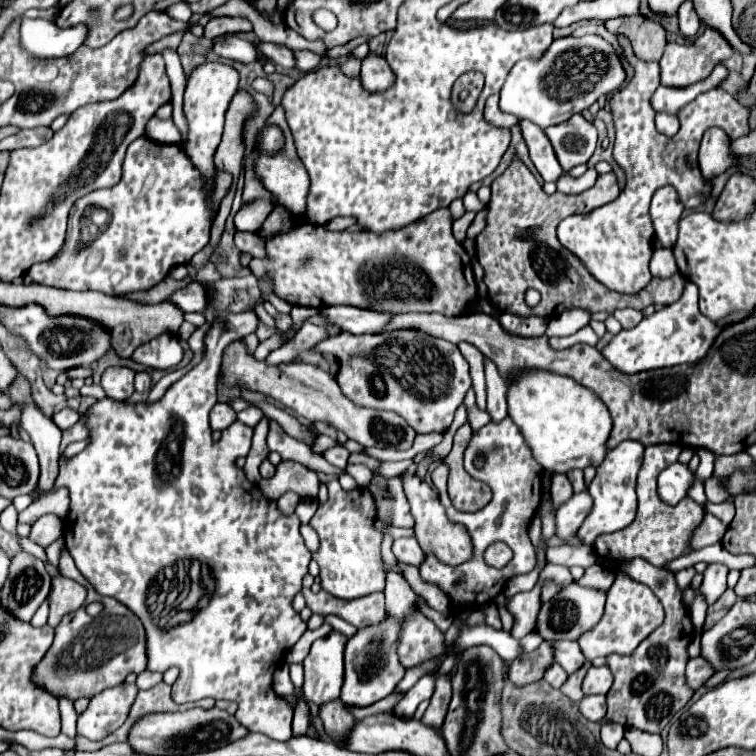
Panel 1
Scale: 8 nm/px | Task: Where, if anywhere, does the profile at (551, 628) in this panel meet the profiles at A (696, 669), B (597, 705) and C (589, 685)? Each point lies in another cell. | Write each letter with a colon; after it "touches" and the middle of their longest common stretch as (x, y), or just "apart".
A: apart
B: apart
C: apart

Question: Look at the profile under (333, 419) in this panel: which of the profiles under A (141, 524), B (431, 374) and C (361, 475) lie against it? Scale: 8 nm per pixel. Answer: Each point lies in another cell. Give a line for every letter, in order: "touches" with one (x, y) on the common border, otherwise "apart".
A: touches (224, 350)
B: touches (374, 407)
C: apart

